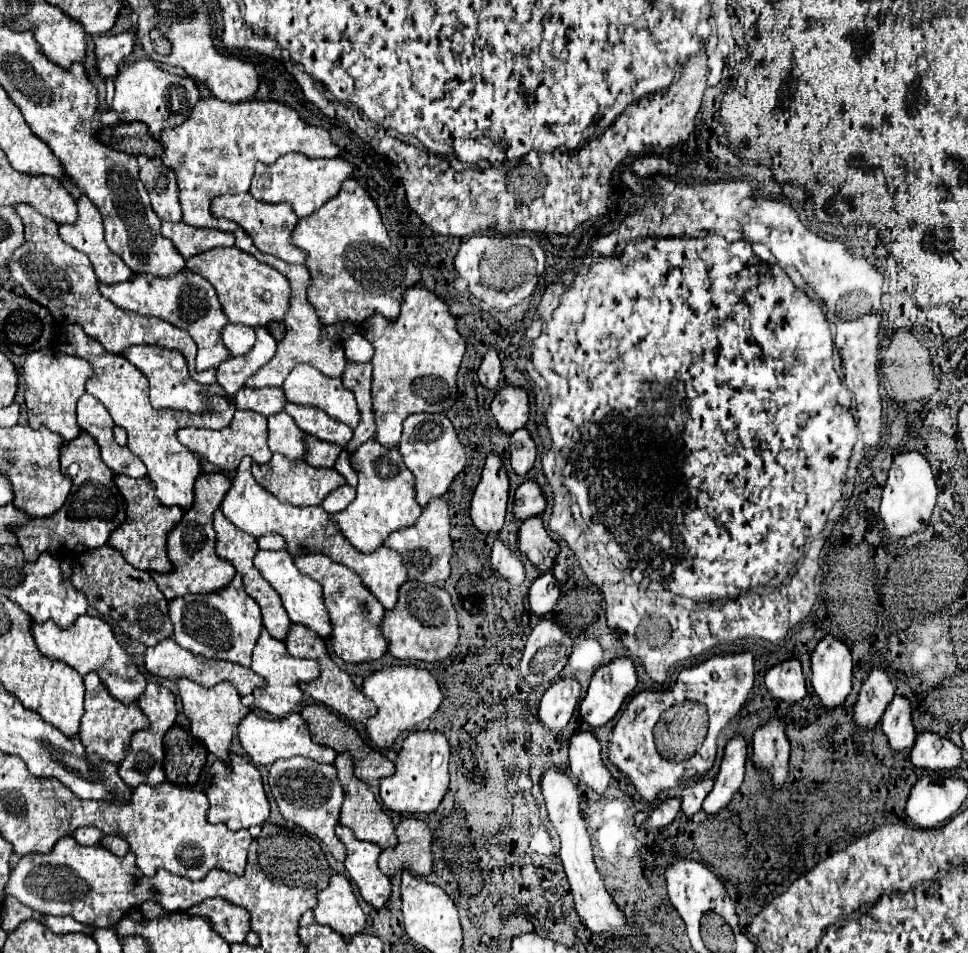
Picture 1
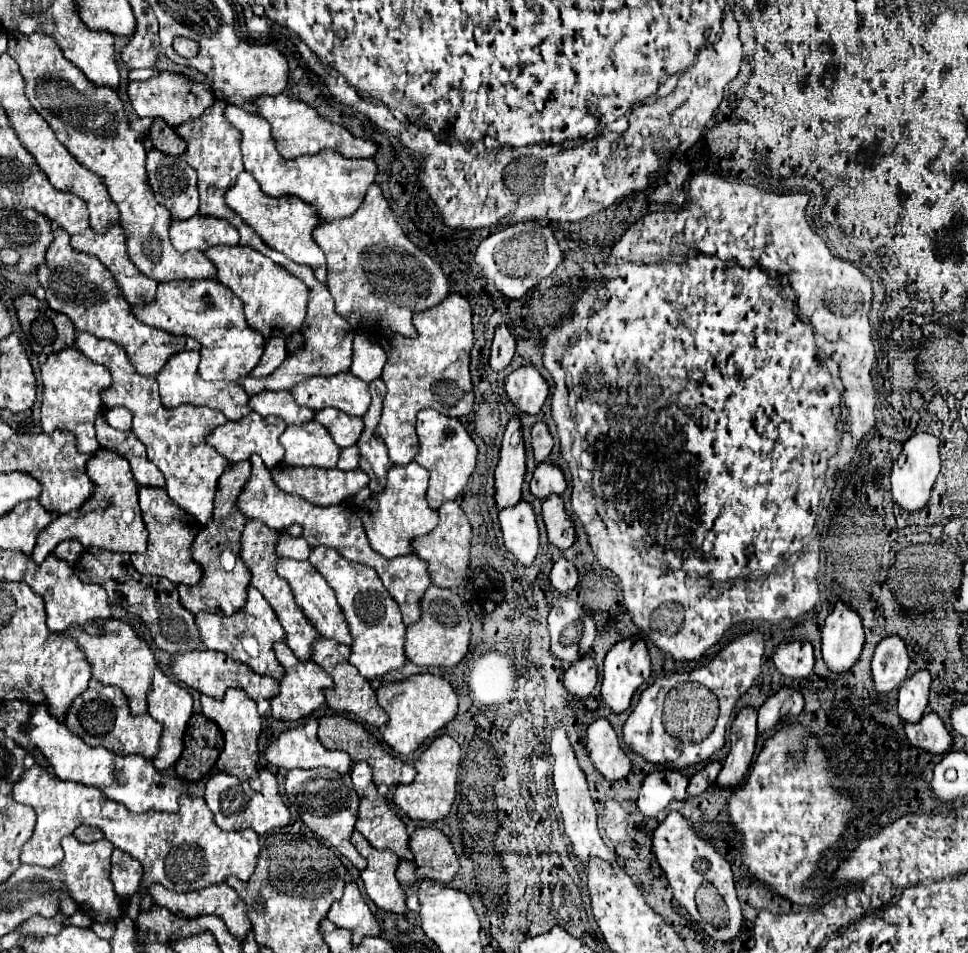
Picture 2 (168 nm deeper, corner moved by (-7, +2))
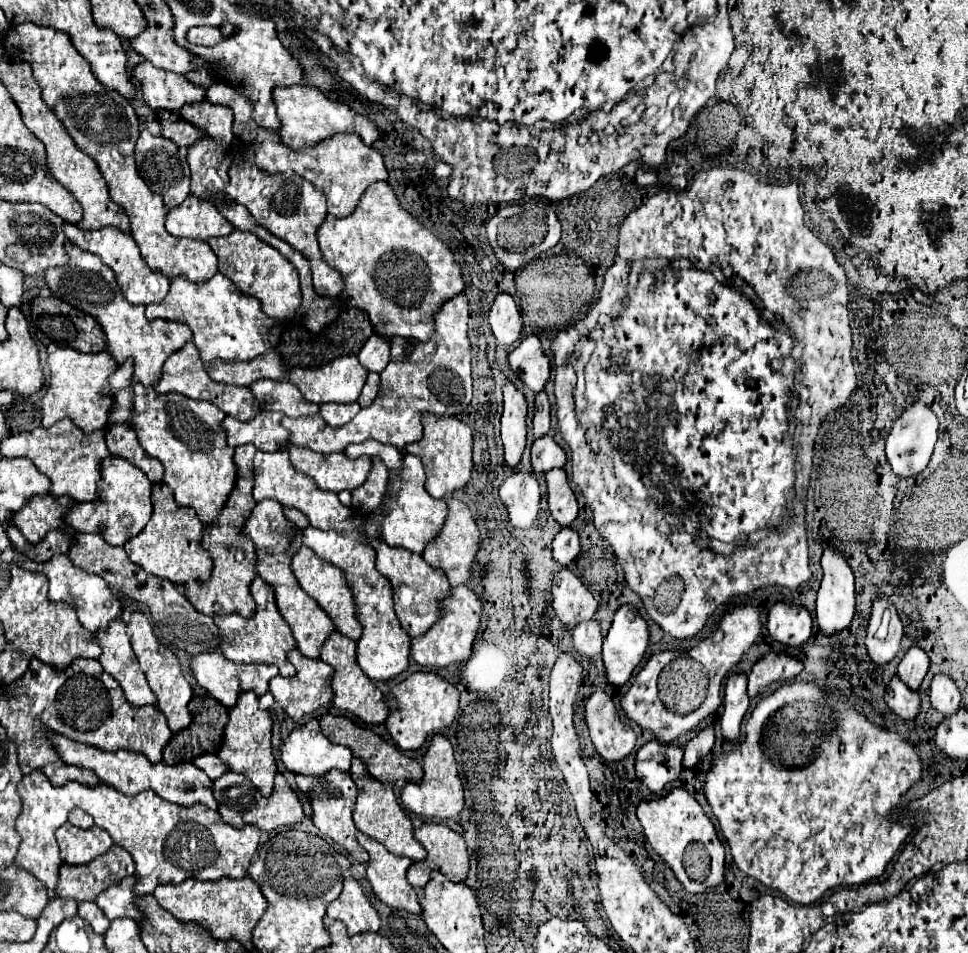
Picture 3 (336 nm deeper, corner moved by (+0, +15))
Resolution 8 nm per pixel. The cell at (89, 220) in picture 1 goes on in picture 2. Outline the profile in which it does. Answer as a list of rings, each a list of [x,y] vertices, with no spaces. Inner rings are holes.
[[[110,226],[108,232],[104,236],[98,236],[92,232],[92,228],[88,228],[86,232],[82,234],[74,234],[72,236],[72,248],[76,248],[78,252],[88,252],[92,256],[96,256],[112,274],[114,274],[114,280],[116,284],[120,286],[124,298],[130,302],[130,304],[136,304],[136,306],[144,306],[152,300],[156,300],[156,290],[158,290],[158,282],[144,276],[136,266],[134,262],[128,258],[128,250],[126,250],[126,238],[122,234],[124,230],[120,226]]]

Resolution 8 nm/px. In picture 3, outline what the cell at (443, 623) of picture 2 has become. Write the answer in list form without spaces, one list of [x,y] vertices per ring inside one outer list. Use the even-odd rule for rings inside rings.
[[[465,585],[451,587],[449,595],[441,601],[439,621],[431,625],[431,629],[425,635],[411,639],[411,659],[427,669],[439,669],[469,659],[471,645],[479,629],[479,615],[481,615],[481,601],[477,599],[477,595]]]

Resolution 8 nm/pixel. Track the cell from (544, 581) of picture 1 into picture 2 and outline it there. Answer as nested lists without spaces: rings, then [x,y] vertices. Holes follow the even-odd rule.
[[[558,558],[552,572],[550,572],[550,582],[556,590],[560,592],[568,592],[578,584],[578,570],[576,566],[566,560],[566,558]]]

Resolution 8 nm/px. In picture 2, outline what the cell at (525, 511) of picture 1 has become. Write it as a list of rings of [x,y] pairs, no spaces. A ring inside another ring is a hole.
[[[540,462],[534,470],[530,490],[536,498],[548,498],[550,494],[564,494],[566,490],[564,472],[552,462]]]

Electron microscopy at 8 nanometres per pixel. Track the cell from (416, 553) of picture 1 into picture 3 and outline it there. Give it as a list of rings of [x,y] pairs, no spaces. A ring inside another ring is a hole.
[[[447,497],[445,499],[447,503],[447,517],[445,517],[445,523],[441,527],[441,531],[431,539],[427,541],[425,545],[425,551],[423,551],[423,559],[431,565],[431,567],[437,567],[437,569],[443,569],[449,583],[455,587],[455,585],[463,585],[469,577],[471,577],[471,561],[479,549],[479,541],[481,541],[481,535],[477,531],[477,525],[473,521],[473,515],[469,511],[469,507],[455,499],[455,497]]]

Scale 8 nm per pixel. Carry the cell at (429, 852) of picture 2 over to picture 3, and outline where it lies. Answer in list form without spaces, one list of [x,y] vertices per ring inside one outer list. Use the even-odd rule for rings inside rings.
[[[423,823],[421,827],[415,829],[415,839],[427,851],[427,857],[423,861],[413,861],[411,867],[407,869],[407,881],[415,889],[421,889],[425,885],[425,881],[429,881],[429,873],[433,869],[441,871],[451,881],[465,881],[467,871],[469,871],[469,855],[467,855],[465,841],[463,841],[463,837],[459,833],[455,833],[453,829],[449,829],[447,825],[441,825],[441,823]]]

